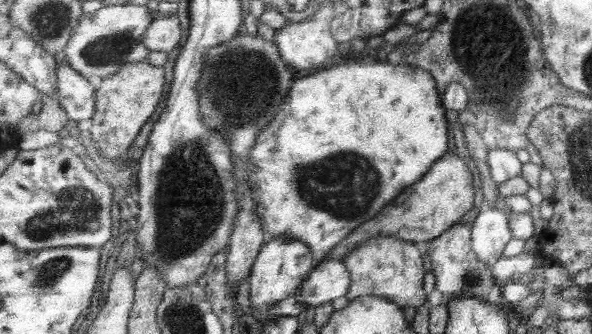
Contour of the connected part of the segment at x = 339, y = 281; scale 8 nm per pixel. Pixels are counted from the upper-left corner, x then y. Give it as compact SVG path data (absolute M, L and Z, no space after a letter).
M329 259L315 267L302 283L299 298L305 305L314 308L346 296L351 284L351 274L344 261Z

